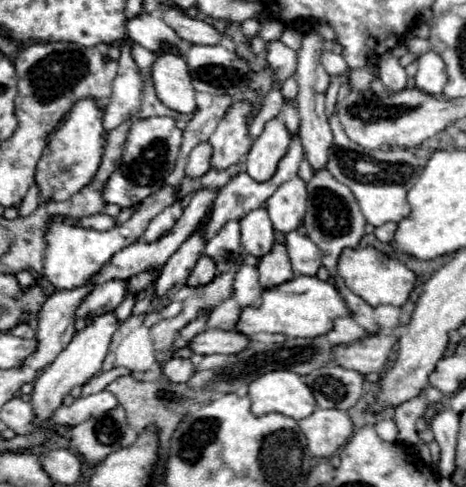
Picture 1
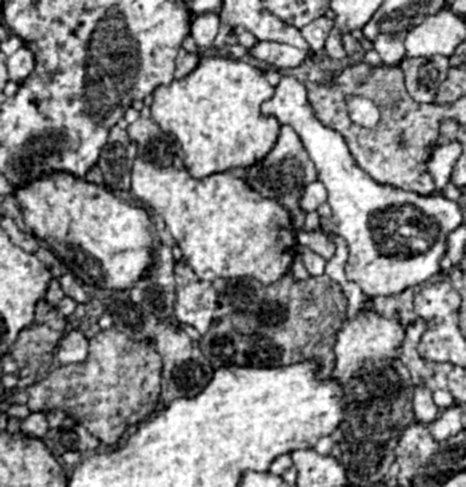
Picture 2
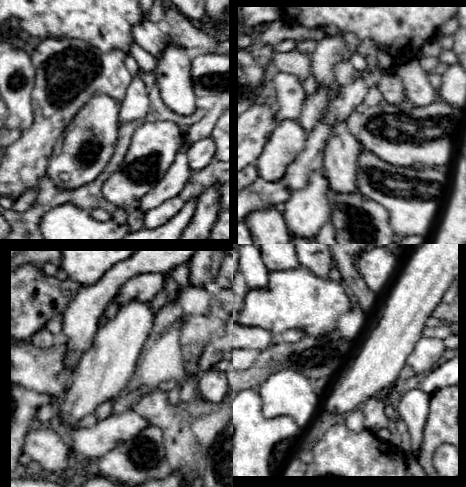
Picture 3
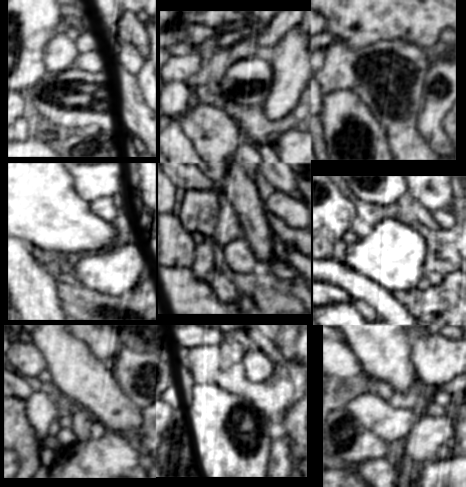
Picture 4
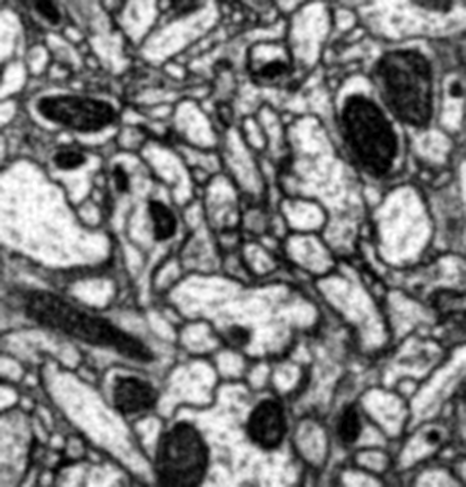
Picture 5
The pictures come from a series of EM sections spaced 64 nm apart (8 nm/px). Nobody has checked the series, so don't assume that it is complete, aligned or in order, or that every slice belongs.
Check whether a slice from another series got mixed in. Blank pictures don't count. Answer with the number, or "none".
2

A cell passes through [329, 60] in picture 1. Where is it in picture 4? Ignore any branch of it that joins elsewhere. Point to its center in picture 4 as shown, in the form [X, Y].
[130, 56]

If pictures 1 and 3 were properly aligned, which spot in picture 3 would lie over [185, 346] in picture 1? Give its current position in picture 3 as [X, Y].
[221, 356]

